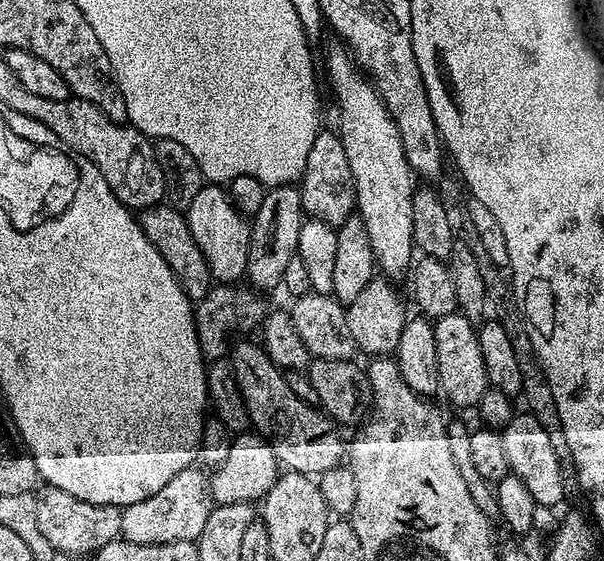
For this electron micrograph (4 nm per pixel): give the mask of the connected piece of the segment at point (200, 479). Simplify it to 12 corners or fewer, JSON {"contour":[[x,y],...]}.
{"contour":[[191,467],[122,509],[125,540],[197,542],[216,508]]}

